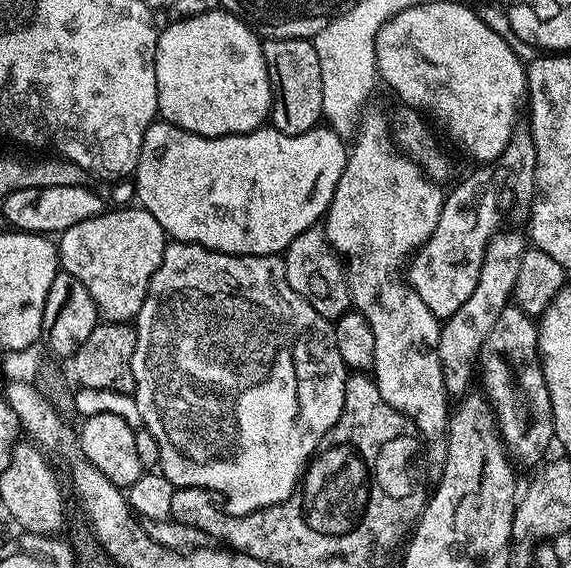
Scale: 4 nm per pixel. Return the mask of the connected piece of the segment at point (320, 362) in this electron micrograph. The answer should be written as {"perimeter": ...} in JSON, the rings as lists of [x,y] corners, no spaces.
{"perimeter":[[[170,240],[166,243],[160,268],[156,268],[150,277],[146,299],[136,319],[136,352],[132,352],[132,376],[132,397],[140,408],[142,426],[159,442],[160,473],[175,488],[195,486],[213,492],[224,503],[227,514],[245,516],[280,504],[289,494],[294,493],[306,463],[313,458],[324,436],[340,420],[348,368],[344,360],[340,360],[340,348],[336,348],[334,322],[320,316],[316,308],[308,304],[308,300],[292,292],[292,284],[288,284],[286,275],[286,264],[281,257],[273,254],[222,254],[196,242]]]}

